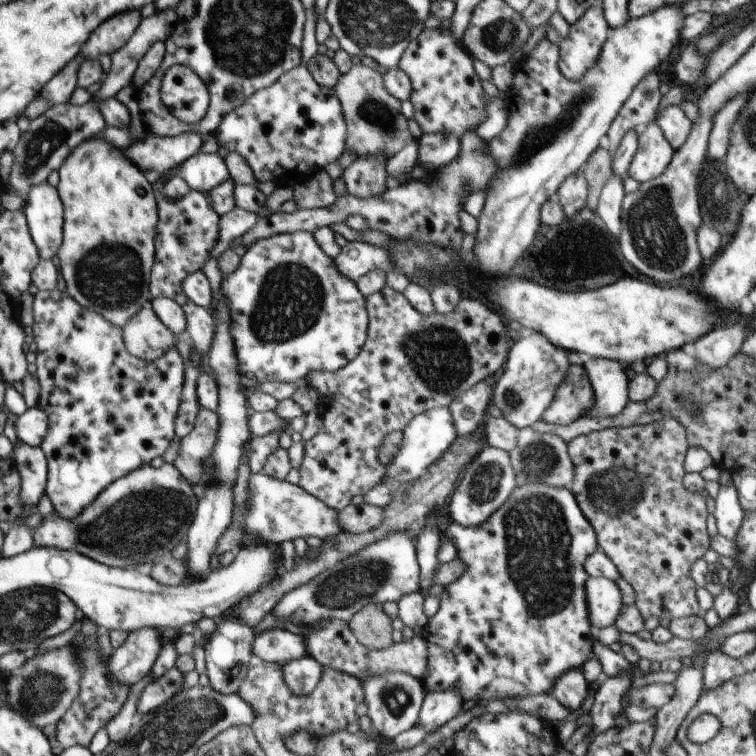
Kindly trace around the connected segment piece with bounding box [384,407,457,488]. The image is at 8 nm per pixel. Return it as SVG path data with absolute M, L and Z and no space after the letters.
M436 407L416 415L402 432L403 441L396 456L388 466L385 466L384 479L389 485L392 484L393 488L399 488L425 475L428 467L457 439L456 427L449 407Z

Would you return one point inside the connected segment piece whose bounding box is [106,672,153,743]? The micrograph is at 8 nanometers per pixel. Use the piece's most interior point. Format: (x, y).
(118, 728)

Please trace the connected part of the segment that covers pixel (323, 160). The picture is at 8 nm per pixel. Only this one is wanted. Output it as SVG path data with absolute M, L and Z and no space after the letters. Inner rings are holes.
M301 65L285 72L269 87L258 90L252 98L231 110L215 132L216 145L222 145L229 151L243 156L258 183L272 181L278 186L293 188L304 180L311 180L312 175L322 171L327 164L338 160L345 150L346 137L347 122L344 120L335 89L321 87L313 79L310 71Z

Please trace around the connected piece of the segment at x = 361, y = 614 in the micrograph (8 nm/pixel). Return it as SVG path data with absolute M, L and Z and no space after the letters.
M372 603L363 606L350 620L349 627L358 639L367 649L387 649L392 646L392 619L384 612L383 605Z

